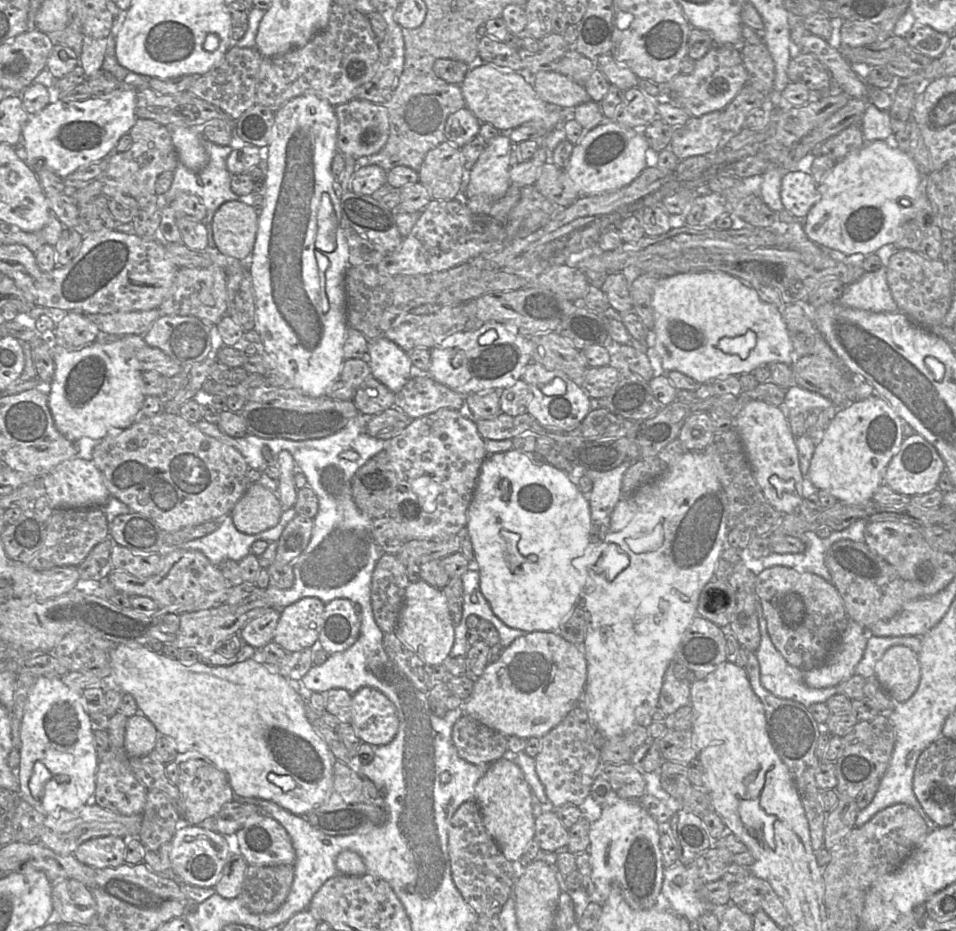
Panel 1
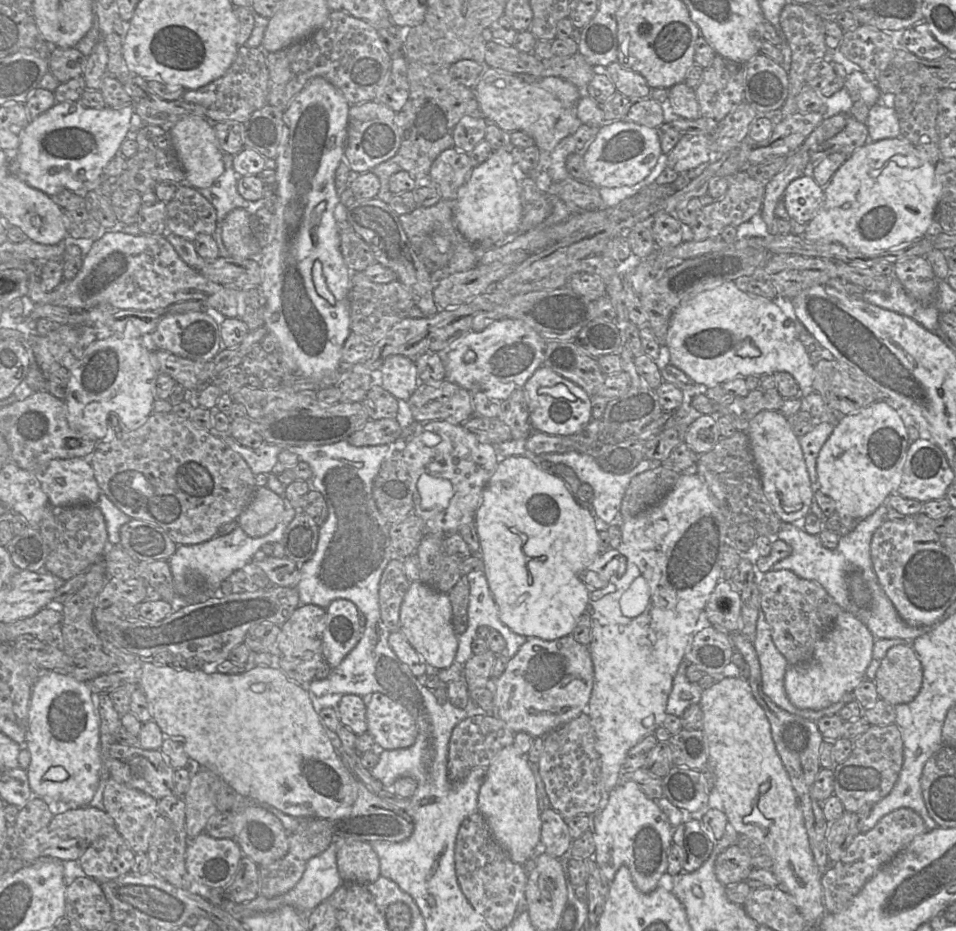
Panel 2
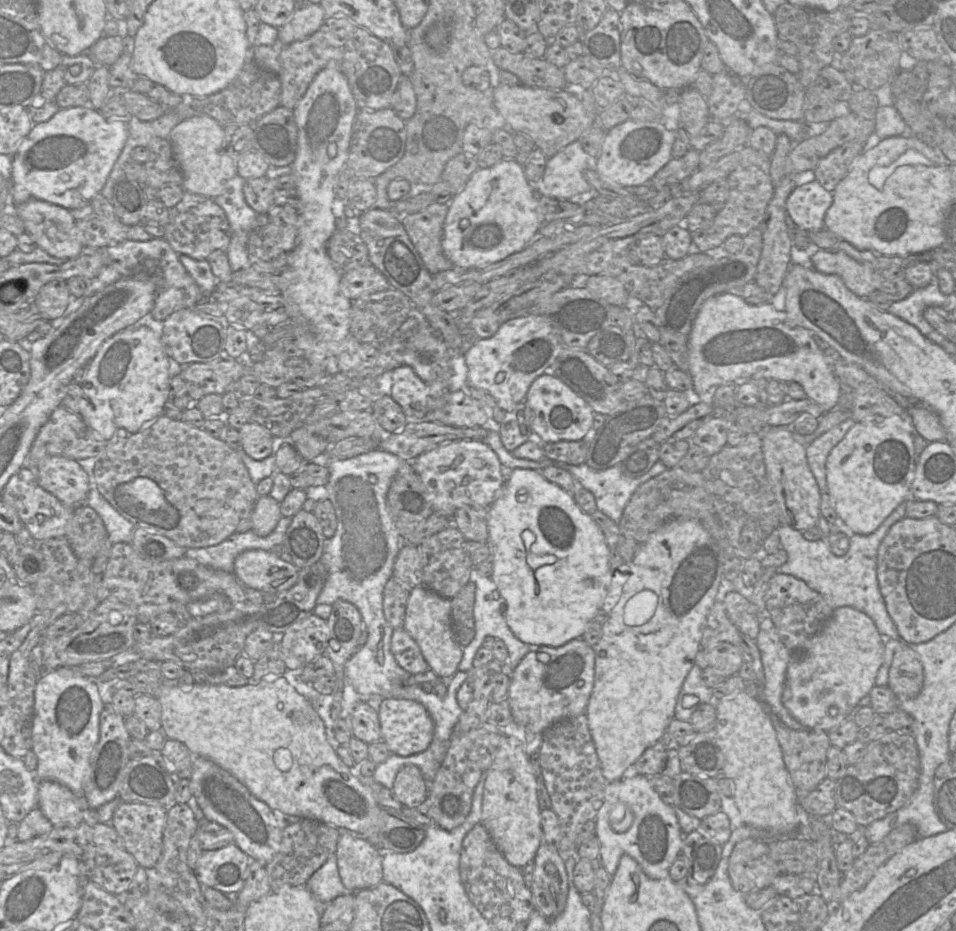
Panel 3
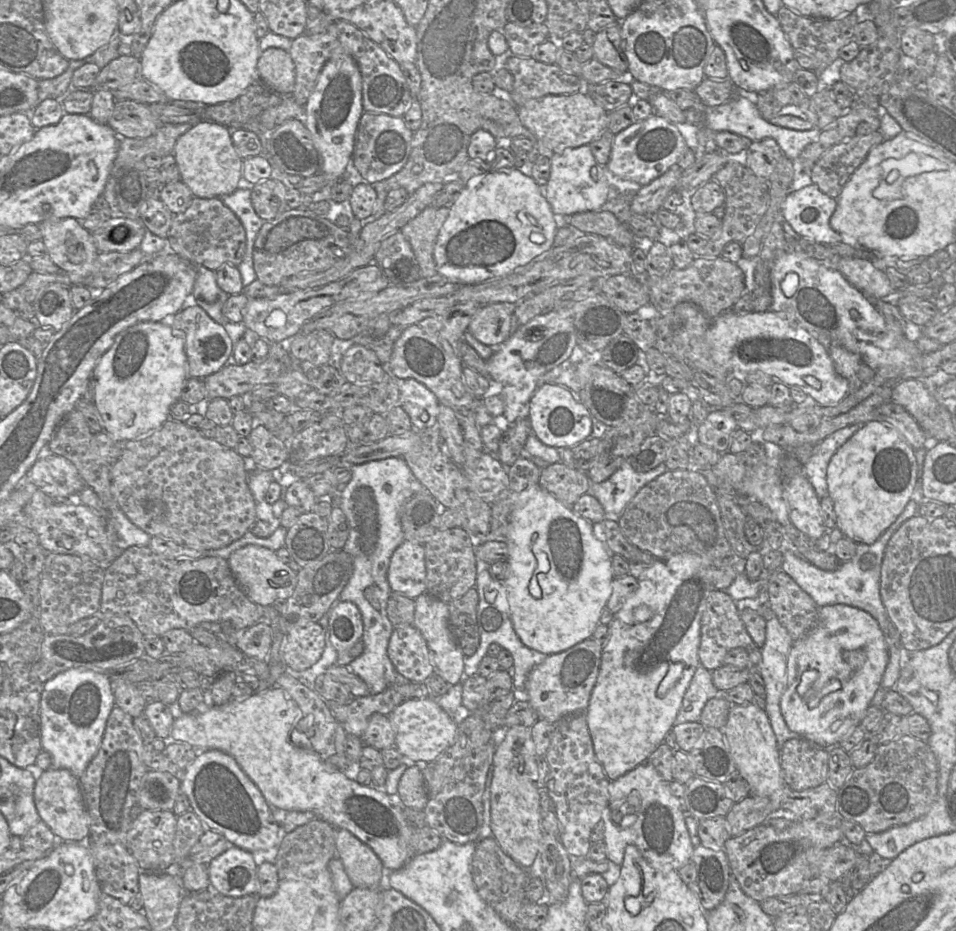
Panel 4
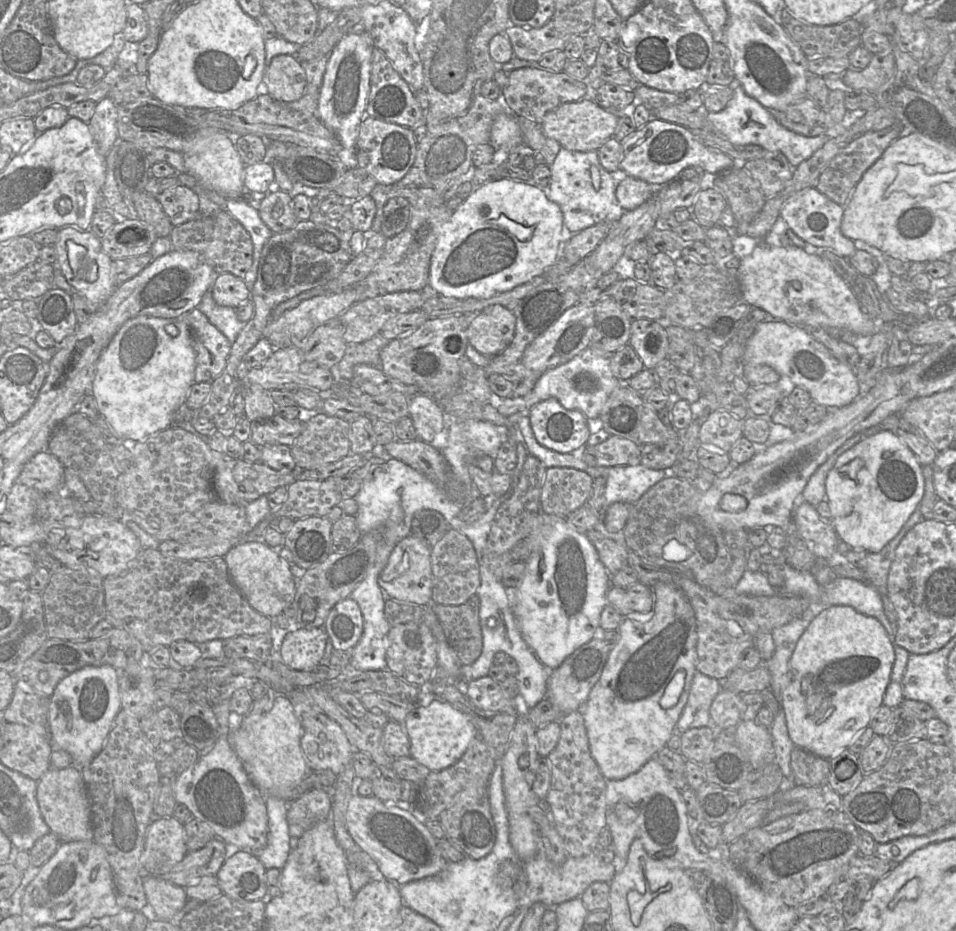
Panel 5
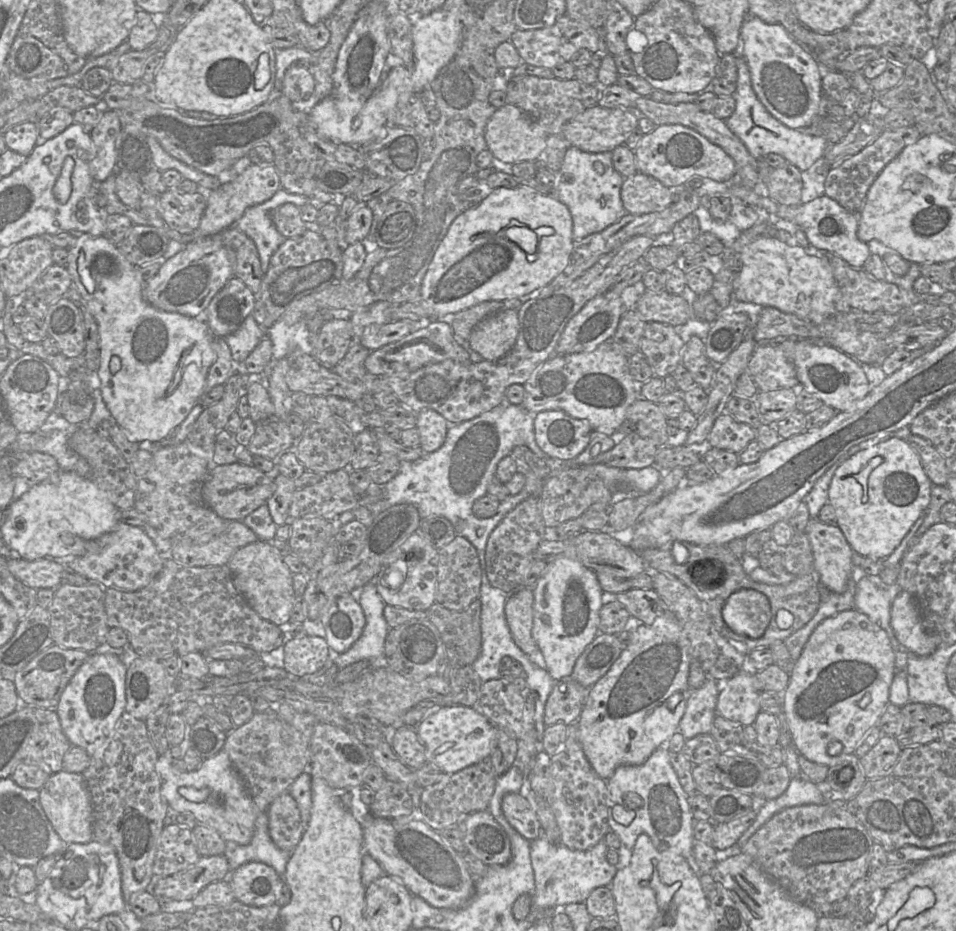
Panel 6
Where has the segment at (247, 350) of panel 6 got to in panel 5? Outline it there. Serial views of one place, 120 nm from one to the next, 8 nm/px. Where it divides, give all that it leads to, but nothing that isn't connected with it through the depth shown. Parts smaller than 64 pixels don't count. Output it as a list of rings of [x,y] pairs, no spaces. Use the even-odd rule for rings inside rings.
[[[211,288],[203,295],[197,308],[226,336],[231,344],[235,342],[245,325],[238,319],[236,309],[218,305],[212,297]]]

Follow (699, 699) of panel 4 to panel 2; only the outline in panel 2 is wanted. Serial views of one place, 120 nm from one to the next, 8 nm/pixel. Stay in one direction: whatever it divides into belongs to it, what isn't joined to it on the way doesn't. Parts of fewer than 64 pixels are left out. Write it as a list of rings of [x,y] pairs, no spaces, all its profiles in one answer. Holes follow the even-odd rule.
[[[683,659],[673,679],[672,690],[668,696],[666,712],[680,717],[692,704],[699,704],[703,689],[698,683],[692,683],[686,676],[686,669],[691,664]]]

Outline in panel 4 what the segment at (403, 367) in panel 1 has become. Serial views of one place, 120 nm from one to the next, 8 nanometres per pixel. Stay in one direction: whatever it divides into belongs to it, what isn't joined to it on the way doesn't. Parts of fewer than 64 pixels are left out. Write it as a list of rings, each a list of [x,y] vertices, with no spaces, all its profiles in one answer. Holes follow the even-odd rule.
[[[413,378],[398,379],[400,406],[408,414],[414,429],[437,426],[439,401],[422,383]]]

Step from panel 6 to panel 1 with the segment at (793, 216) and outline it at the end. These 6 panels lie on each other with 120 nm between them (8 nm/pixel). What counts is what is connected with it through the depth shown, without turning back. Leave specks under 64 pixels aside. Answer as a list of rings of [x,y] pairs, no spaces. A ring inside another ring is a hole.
[[[786,170],[781,182],[781,201],[789,213],[804,220],[818,201],[818,185],[811,174],[801,170]]]

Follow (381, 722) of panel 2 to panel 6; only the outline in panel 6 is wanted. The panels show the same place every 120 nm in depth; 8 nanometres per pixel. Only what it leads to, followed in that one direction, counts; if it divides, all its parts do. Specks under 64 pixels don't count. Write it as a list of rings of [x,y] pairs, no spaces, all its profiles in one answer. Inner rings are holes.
[[[452,705],[429,715],[415,730],[425,747],[426,763],[434,764],[445,774],[453,774],[490,757],[498,728],[473,707]]]

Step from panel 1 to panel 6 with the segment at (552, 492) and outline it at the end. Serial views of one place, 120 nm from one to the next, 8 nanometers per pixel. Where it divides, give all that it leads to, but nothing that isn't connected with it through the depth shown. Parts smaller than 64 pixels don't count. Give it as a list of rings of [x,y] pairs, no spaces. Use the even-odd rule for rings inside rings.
[[[565,555],[550,560],[545,574],[533,587],[533,627],[532,636],[539,647],[546,670],[554,681],[571,678],[574,665],[599,632],[600,610],[603,590],[593,570],[583,565],[577,558]]]

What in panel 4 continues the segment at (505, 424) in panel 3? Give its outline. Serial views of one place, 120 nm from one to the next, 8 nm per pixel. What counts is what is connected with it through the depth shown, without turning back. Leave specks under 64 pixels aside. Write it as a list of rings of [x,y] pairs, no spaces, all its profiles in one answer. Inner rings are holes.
[[[519,417],[509,423],[506,431],[502,432],[496,457],[504,466],[512,465],[522,455],[525,441],[531,433],[529,419]]]

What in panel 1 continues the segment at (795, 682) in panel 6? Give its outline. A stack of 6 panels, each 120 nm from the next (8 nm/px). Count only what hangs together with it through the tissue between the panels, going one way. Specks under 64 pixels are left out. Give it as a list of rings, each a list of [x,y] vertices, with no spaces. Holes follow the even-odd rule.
[[[848,620],[828,659],[820,666],[805,671],[803,679],[810,688],[827,688],[839,685],[855,674],[855,667],[866,648],[868,630]]]

